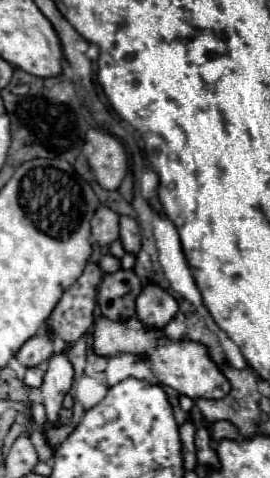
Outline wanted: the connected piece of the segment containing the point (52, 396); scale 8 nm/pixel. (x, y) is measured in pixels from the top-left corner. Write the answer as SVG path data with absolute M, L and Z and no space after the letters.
M66 351L54 353L48 359L48 371L44 375L44 383L40 387L44 395L44 407L48 421L58 421L58 411L62 409L62 401L68 395L70 387L74 383L74 367L66 355Z

